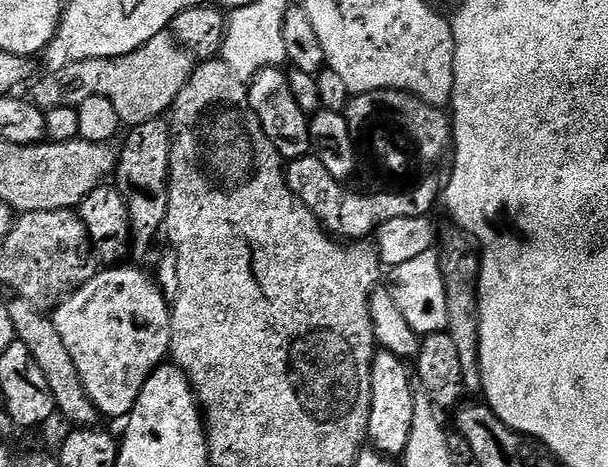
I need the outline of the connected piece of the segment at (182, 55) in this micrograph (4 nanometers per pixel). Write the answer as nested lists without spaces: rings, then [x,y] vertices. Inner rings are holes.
[[[167,30],[158,33],[158,37],[150,37],[150,41],[134,49],[134,53],[78,61],[74,65],[66,65],[66,69],[44,73],[36,84],[31,84],[30,99],[45,112],[63,107],[77,108],[90,97],[106,97],[118,112],[121,124],[134,128],[171,112],[178,93],[182,93],[186,81],[190,81],[193,66],[194,60],[188,48],[179,43],[171,30]]]

